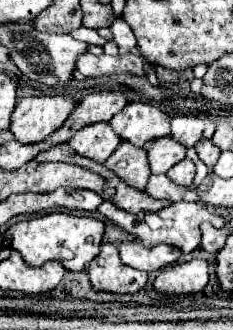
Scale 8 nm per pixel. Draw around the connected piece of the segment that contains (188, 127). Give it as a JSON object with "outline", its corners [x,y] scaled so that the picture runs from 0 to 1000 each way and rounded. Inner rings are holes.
{"outline":[[[768,345],[734,364],[734,412],[785,430],[803,448],[837,442],[863,418],[906,418],[923,400],[923,358],[906,352],[820,352]]]}

